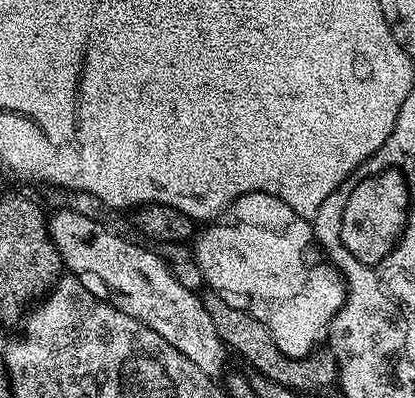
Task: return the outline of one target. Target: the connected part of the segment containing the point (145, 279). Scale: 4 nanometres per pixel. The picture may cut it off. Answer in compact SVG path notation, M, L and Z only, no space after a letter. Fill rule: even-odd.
M59 207L55 214L50 214L47 229L66 272L93 291L93 295L110 301L125 311L125 315L133 315L133 319L157 331L165 343L177 347L177 351L181 351L189 363L201 367L205 375L222 378L228 368L229 350L221 335L217 335L217 327L213 327L213 319L209 319L209 311L205 311L202 296L196 290L181 287L171 273L171 265L156 254L154 248L143 243L134 245L105 225L102 220L86 218L66 207Z

